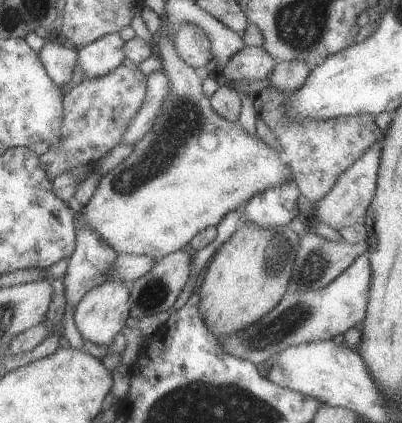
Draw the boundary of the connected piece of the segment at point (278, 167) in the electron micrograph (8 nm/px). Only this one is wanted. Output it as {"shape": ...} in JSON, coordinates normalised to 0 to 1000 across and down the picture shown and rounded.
{"shape":[[[398,73],[381,102],[400,135],[403,168],[423,189],[425,217],[376,310],[301,388],[251,418],[197,518],[244,548],[296,600],[361,603],[393,617],[435,593],[473,589],[488,553],[537,534],[567,501],[597,494],[602,482],[614,485],[654,452],[709,440],[729,416],[716,374],[692,345],[667,345],[652,326],[622,322],[595,288],[567,286],[537,265],[525,232],[502,213],[507,187],[498,163],[453,144],[433,97]]]}

